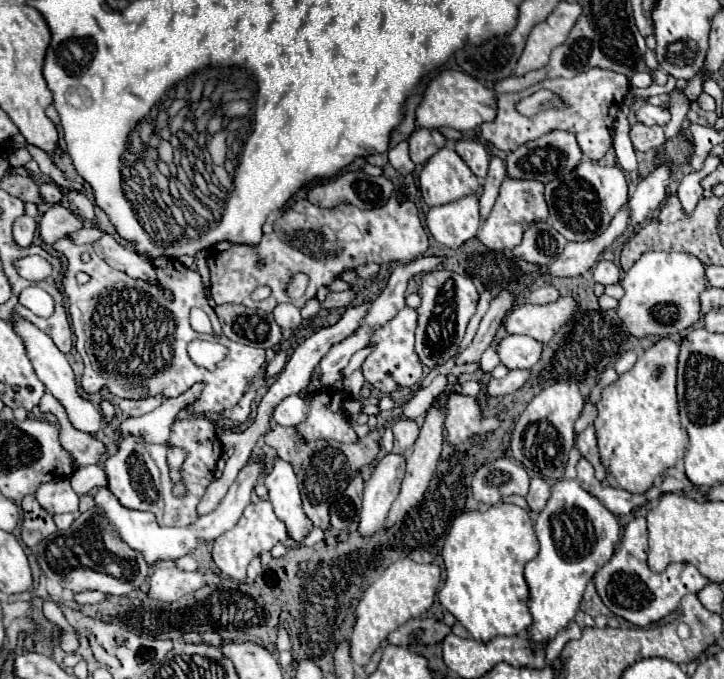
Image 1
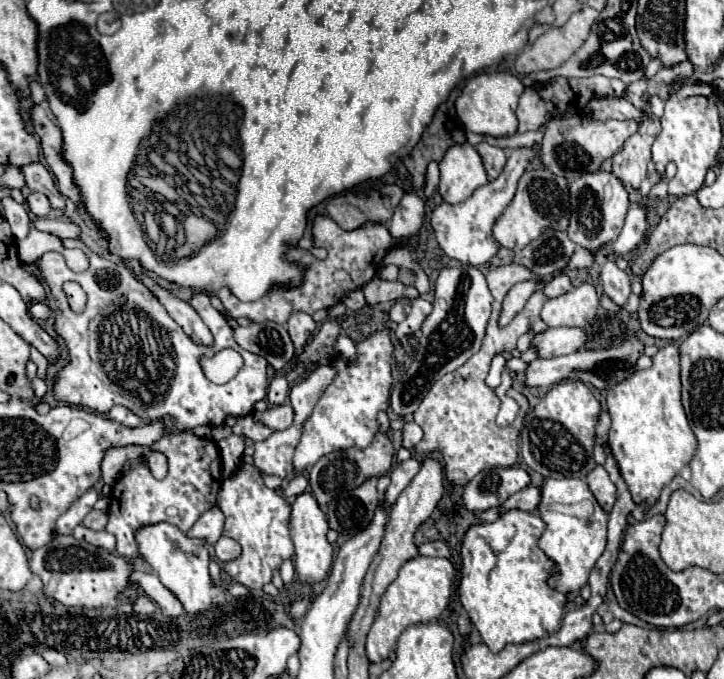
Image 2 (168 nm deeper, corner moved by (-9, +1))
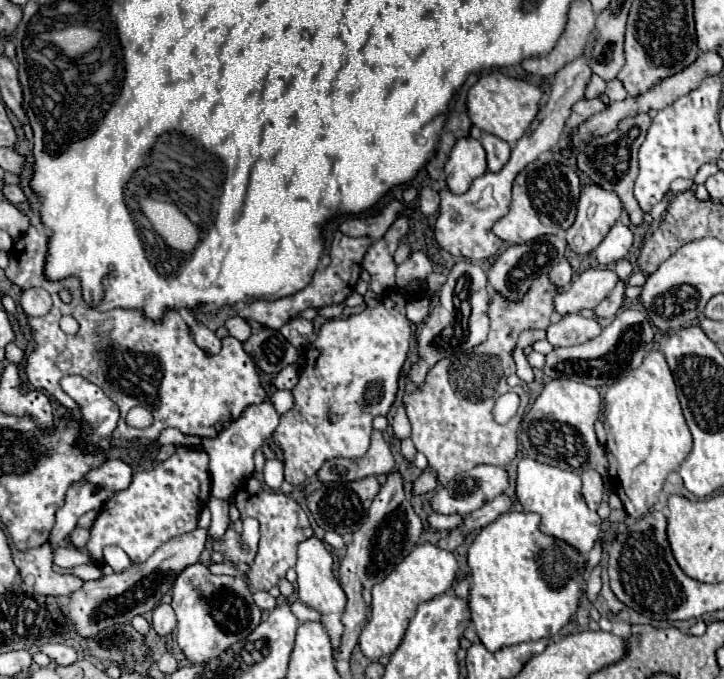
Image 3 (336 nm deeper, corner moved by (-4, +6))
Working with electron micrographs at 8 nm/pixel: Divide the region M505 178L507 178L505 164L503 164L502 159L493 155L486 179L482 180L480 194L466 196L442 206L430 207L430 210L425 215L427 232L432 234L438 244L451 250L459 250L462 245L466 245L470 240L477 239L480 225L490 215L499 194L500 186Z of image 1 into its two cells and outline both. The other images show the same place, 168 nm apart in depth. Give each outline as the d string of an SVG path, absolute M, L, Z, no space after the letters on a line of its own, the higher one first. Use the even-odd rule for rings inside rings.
M496 155L491 157L488 174L482 180L482 190L479 194L479 207L481 219L486 220L496 202L502 182L507 178L507 171L502 159Z
M479 194L466 196L442 206L430 207L425 216L427 232L432 234L438 244L451 250L459 250L462 245L466 245L470 240L477 239L480 225L483 222L480 215Z

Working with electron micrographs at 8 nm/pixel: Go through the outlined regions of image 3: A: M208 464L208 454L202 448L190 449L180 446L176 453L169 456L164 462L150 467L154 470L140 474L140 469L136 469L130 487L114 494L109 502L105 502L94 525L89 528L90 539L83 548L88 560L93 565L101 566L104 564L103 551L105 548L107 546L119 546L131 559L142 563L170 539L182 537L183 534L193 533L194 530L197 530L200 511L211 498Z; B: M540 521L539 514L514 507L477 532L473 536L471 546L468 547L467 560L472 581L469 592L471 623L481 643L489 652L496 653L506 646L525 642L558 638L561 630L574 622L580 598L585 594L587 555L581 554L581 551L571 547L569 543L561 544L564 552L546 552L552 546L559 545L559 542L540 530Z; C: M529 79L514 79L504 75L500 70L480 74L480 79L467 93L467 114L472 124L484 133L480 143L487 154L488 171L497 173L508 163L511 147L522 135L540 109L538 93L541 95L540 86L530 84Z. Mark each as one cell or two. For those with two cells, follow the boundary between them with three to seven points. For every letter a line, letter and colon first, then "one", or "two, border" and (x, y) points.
A: one
B: one
C: two, border (484, 133), (493, 133), (503, 139), (510, 147)

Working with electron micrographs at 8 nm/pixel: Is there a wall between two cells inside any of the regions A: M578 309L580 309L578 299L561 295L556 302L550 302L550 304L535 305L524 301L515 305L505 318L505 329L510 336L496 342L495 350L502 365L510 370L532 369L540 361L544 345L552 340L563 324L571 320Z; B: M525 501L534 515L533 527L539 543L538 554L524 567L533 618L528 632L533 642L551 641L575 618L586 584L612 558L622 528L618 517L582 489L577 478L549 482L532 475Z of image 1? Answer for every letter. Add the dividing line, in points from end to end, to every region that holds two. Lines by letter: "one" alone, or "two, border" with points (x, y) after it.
A: two, border (510, 335), (530, 335), (544, 344)
B: two, border (551, 482), (545, 506), (533, 514)

